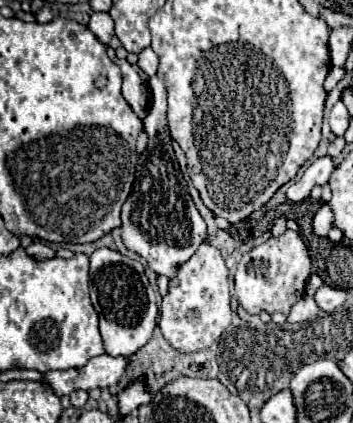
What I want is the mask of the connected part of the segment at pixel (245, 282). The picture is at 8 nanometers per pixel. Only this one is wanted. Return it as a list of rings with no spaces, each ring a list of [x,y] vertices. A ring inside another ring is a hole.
[[[287,229],[283,235],[271,237],[269,241],[265,241],[263,245],[251,249],[249,253],[245,253],[241,257],[241,261],[237,263],[237,271],[235,271],[235,291],[237,291],[237,299],[239,299],[241,307],[245,311],[249,311],[249,313],[267,311],[269,315],[273,315],[273,313],[289,315],[291,307],[305,295],[305,283],[307,283],[309,275],[311,275],[311,257],[309,257],[309,251],[307,251],[303,239],[299,237],[299,233]]]

